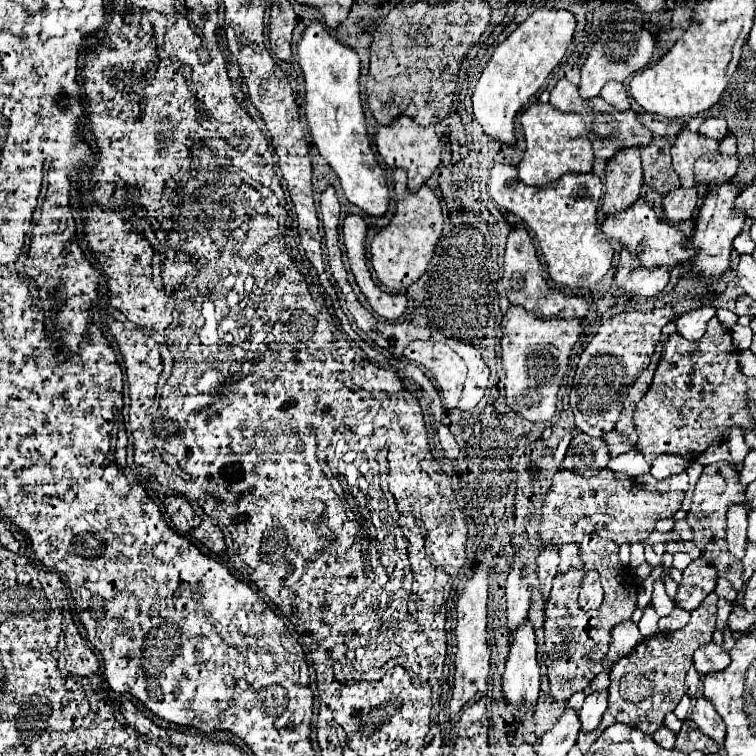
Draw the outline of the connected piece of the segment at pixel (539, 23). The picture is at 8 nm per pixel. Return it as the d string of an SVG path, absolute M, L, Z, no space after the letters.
M538 8L522 24L518 24L518 28L502 44L496 46L472 94L474 116L488 136L500 140L502 144L512 144L516 140L514 138L516 112L542 88L548 74L560 64L572 42L574 28L576 18L570 10Z

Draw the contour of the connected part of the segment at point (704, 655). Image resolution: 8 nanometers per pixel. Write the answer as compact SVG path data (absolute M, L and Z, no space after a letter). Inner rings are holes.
M714 642L698 648L694 654L694 666L700 676L708 672L720 672L730 664L730 656L722 650L722 646L716 646Z

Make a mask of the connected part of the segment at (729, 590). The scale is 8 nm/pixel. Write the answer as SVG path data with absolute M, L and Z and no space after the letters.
M720 578L720 580L718 580L718 584L716 584L716 590L714 590L714 594L716 594L718 598L724 598L724 600L728 600L728 602L734 602L738 592L732 588L732 584L730 584L728 580Z

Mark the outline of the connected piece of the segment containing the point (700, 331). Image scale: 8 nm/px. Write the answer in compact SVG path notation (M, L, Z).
M704 306L698 310L690 310L682 316L676 318L676 326L678 326L678 334L688 338L688 340L700 340L704 336L706 330L706 322L716 316L716 308L712 306Z

